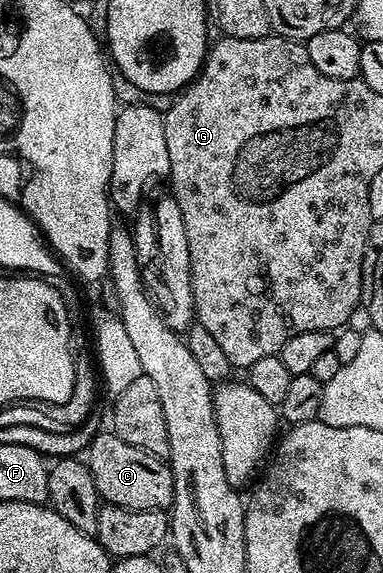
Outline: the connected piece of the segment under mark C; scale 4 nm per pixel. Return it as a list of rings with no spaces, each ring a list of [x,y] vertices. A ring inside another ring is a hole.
[[[100,433],[88,445],[85,462],[93,473],[93,481],[103,503],[125,509],[166,512],[175,501],[175,482],[170,466],[155,455],[145,453],[114,433]]]

